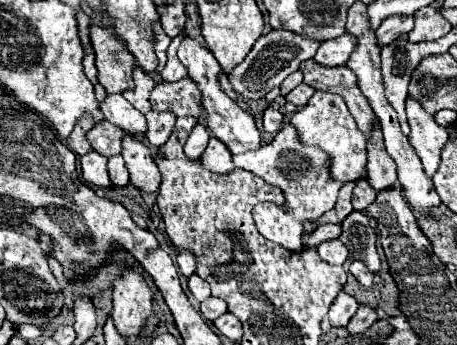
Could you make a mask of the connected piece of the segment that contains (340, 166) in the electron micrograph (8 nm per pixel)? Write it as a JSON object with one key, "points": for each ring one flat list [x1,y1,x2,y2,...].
{"points":[[315,92,311,100,305,104,305,108,301,108,299,112,291,116,289,124,295,128,299,142,303,142,305,146,317,146,329,156,329,172,333,180,347,182,349,178,359,178,365,174,367,138,359,132,341,96,331,94,331,92]]}

